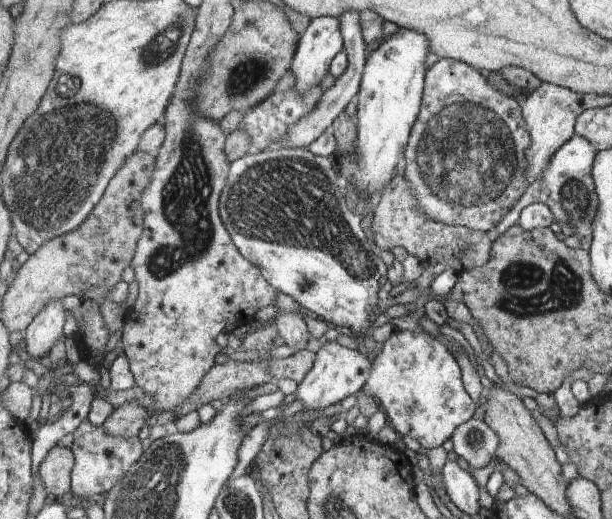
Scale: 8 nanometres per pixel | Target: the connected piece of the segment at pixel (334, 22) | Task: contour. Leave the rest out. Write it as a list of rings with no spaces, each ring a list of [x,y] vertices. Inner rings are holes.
[[[317,17],[311,20],[310,26],[302,39],[299,40],[298,51],[292,62],[291,72],[295,78],[294,87],[300,94],[310,92],[319,86],[326,74],[331,73],[331,66],[336,56],[345,49],[344,34],[342,33],[342,20],[339,17]]]

